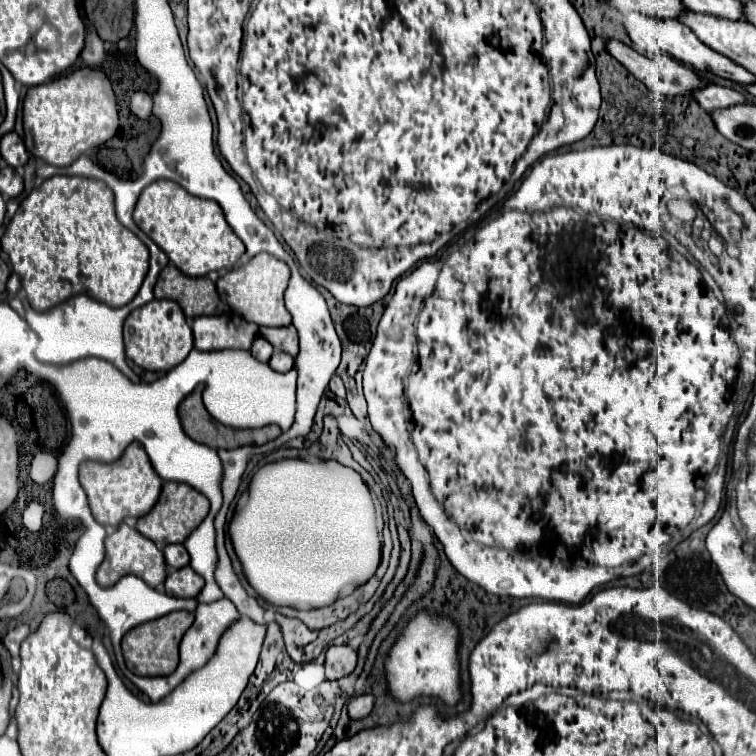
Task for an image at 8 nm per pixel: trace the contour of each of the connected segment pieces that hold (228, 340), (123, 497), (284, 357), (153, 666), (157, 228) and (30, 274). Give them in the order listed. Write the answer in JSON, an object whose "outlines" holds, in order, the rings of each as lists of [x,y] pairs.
{"outlines":[[[[237,314],[199,316],[193,320],[195,348],[203,352],[239,348],[249,350],[259,336],[259,326],[243,320]]],[[[139,442],[127,446],[123,456],[111,464],[91,462],[91,460],[83,462],[79,468],[79,480],[89,496],[93,518],[103,526],[113,526],[113,528],[117,528],[127,516],[133,518],[145,516],[155,506],[163,484],[159,474],[153,470],[145,448]]],[[[275,352],[273,356],[271,356],[271,360],[269,360],[269,366],[273,368],[273,370],[277,370],[277,372],[289,372],[291,368],[293,368],[293,358],[289,356],[289,354],[285,354],[285,352]]],[[[171,612],[163,618],[145,622],[143,626],[137,626],[135,630],[129,630],[123,638],[123,656],[131,672],[139,676],[169,676],[175,672],[179,664],[179,642],[183,634],[193,624],[195,614],[193,612]]],[[[173,180],[149,184],[133,212],[135,224],[169,256],[169,260],[187,276],[207,276],[213,270],[233,268],[245,252],[245,244],[231,230],[221,206],[215,200],[191,196]]],[[[53,176],[35,188],[11,218],[1,238],[1,248],[9,254],[13,272],[21,276],[27,300],[37,312],[51,310],[77,294],[87,294],[107,306],[121,308],[135,298],[149,270],[149,250],[117,220],[111,188],[101,180],[83,176]]]]}

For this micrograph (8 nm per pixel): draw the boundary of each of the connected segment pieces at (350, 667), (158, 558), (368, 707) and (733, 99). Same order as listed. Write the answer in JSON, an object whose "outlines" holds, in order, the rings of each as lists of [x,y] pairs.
{"outlines":[[[[347,644],[329,646],[327,660],[325,660],[325,676],[327,680],[337,680],[349,676],[357,666],[357,648]]],[[[125,522],[111,536],[107,536],[105,550],[107,550],[105,560],[99,566],[99,570],[97,570],[97,582],[101,586],[113,586],[119,578],[123,578],[127,574],[143,578],[153,588],[161,586],[165,582],[165,578],[167,578],[167,564],[165,564],[163,552],[149,538],[141,536],[135,528],[127,526]]],[[[361,694],[361,696],[353,696],[347,704],[349,708],[349,716],[351,718],[363,718],[367,716],[371,710],[373,710],[373,702],[375,702],[375,696],[373,694]]],[[[707,84],[707,88],[699,90],[699,94],[693,94],[693,96],[707,112],[721,110],[721,108],[731,108],[731,106],[747,102],[747,98],[743,94],[739,94],[737,90],[717,86],[717,84]]]]}

